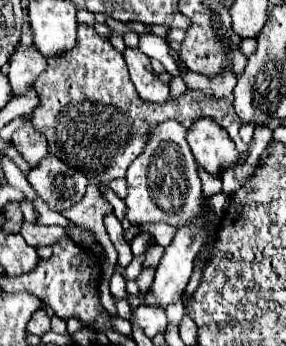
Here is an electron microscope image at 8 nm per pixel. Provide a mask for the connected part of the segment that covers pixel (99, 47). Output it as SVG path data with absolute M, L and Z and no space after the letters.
M88 24L78 26L76 48L72 48L72 52L64 52L64 56L48 58L48 68L36 78L34 88L40 96L40 106L32 112L34 128L48 138L48 150L52 154L62 158L72 168L84 172L84 176L98 180L92 184L110 184L114 178L124 178L128 164L132 164L132 160L144 150L144 144L148 142L148 132L164 120L176 120L184 128L190 128L192 122L198 118L212 118L222 128L228 130L228 134L234 140L238 150L246 150L246 144L240 140L240 134L238 134L242 120L234 112L232 96L216 98L216 96L204 94L202 90L186 90L178 98L170 96L164 104L146 102L138 96L138 92L128 76L128 68L124 66L122 54L110 44L110 40L106 36L100 36Z

